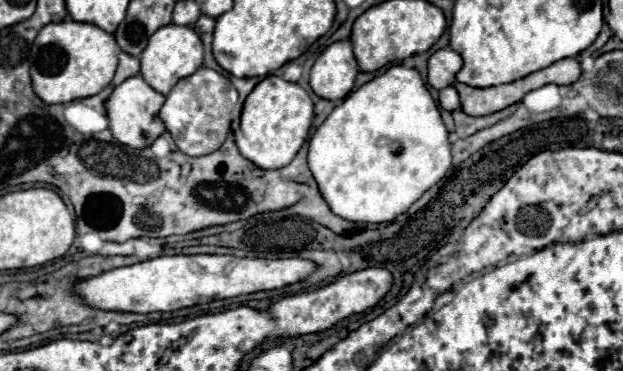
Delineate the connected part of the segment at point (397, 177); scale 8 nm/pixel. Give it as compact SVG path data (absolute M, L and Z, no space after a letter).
M402 64L390 66L384 74L348 94L322 122L308 144L308 166L322 198L336 216L350 222L392 222L432 188L448 172L450 164L448 130L440 118L440 110L418 70Z

